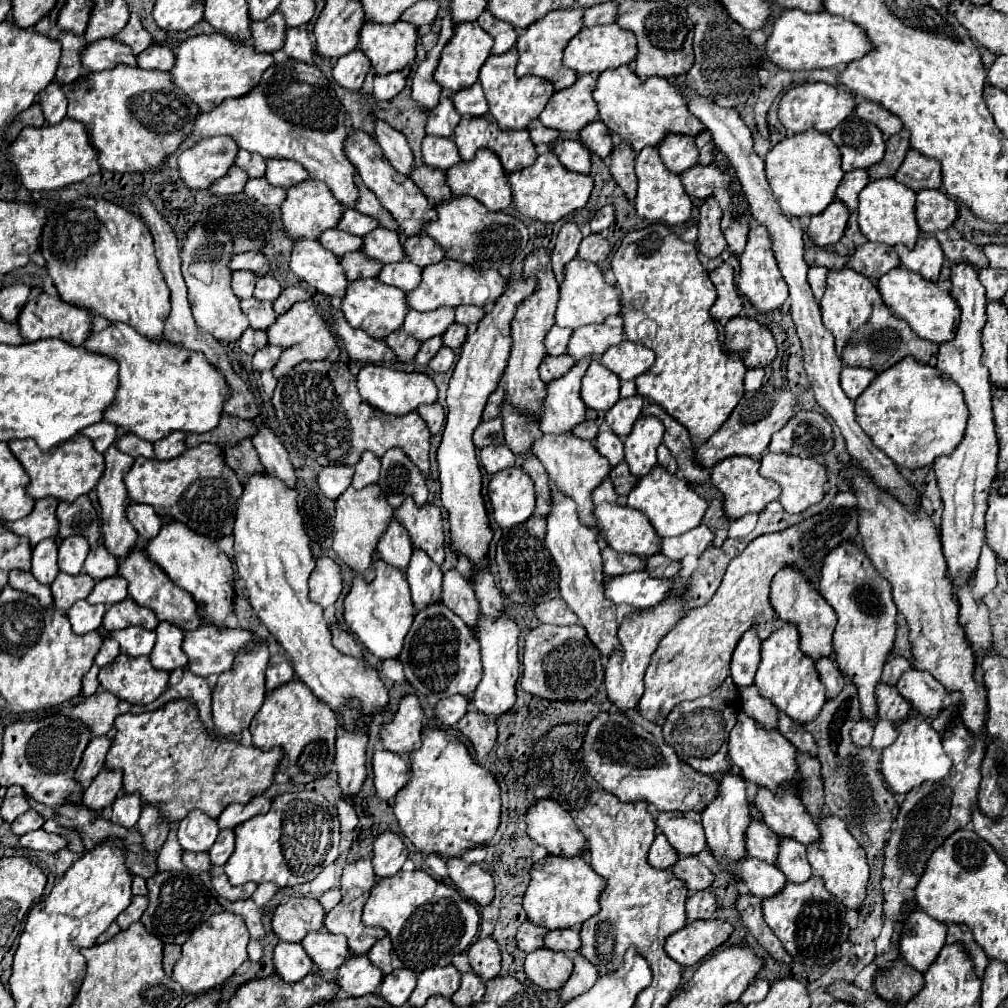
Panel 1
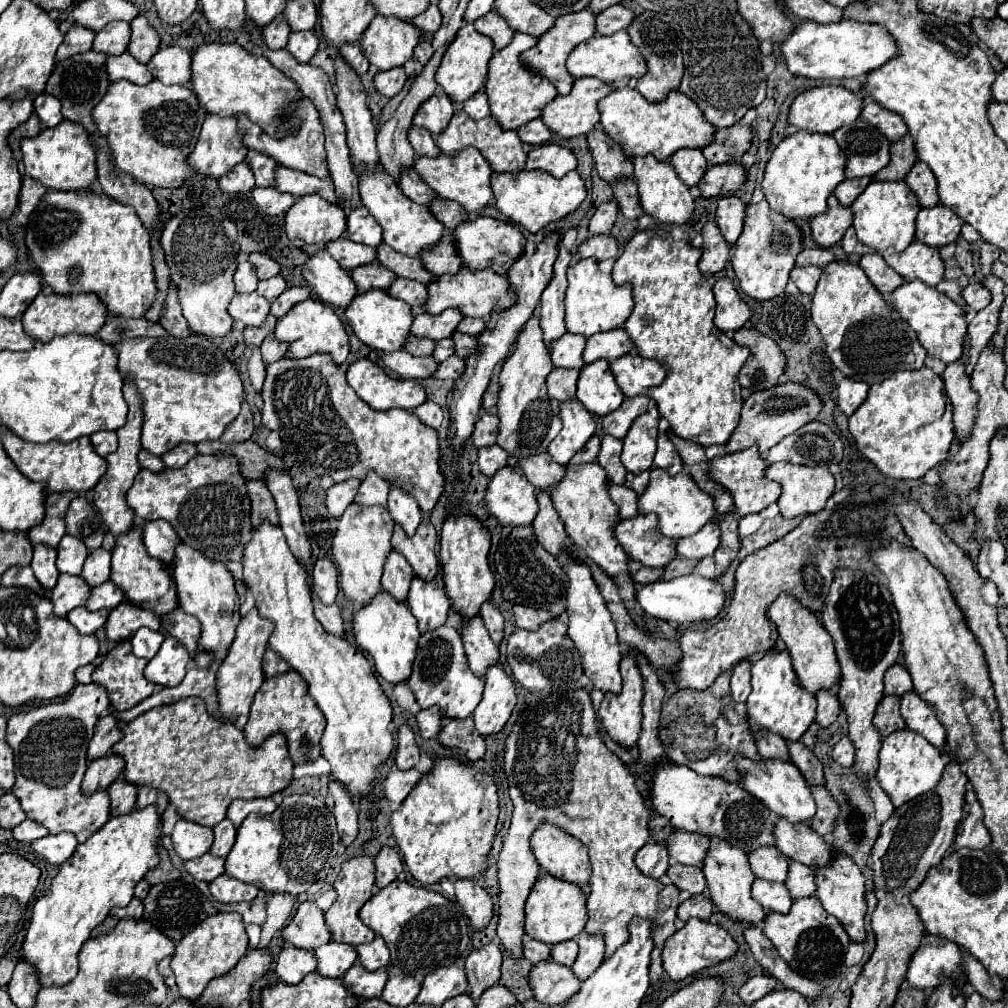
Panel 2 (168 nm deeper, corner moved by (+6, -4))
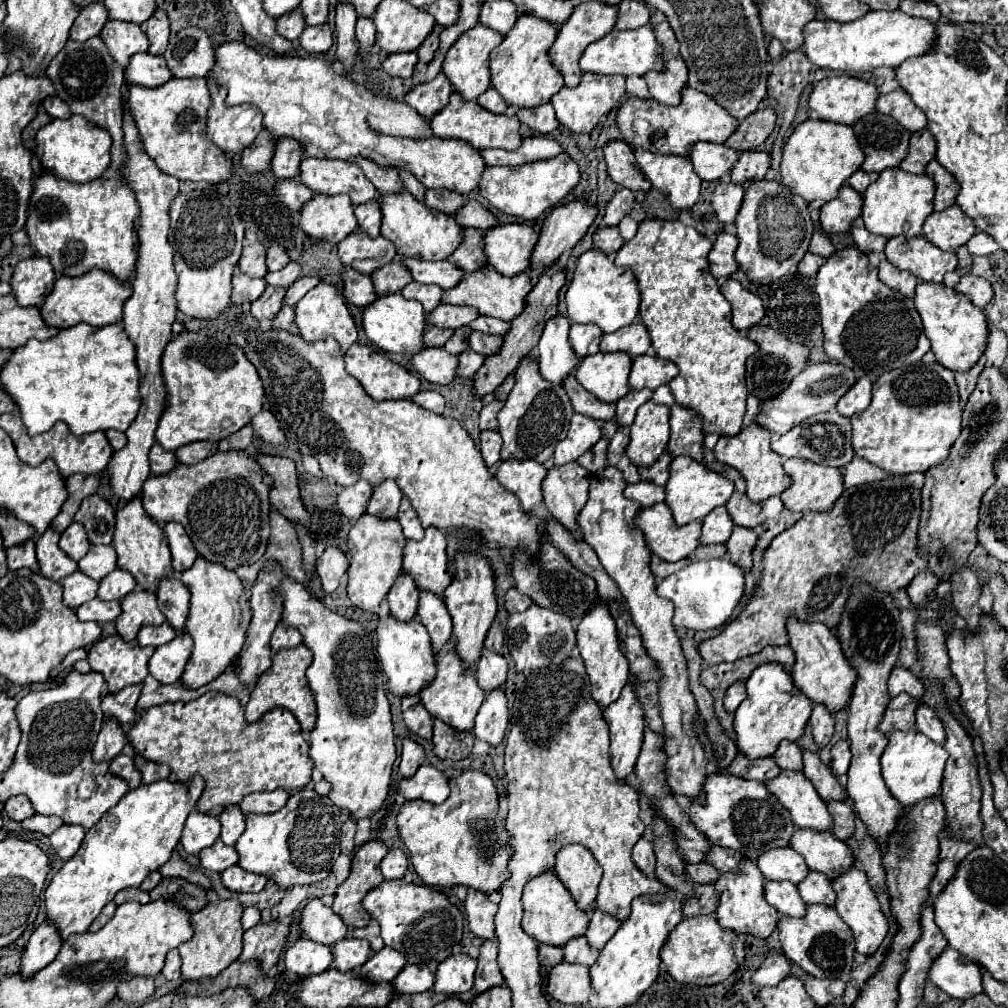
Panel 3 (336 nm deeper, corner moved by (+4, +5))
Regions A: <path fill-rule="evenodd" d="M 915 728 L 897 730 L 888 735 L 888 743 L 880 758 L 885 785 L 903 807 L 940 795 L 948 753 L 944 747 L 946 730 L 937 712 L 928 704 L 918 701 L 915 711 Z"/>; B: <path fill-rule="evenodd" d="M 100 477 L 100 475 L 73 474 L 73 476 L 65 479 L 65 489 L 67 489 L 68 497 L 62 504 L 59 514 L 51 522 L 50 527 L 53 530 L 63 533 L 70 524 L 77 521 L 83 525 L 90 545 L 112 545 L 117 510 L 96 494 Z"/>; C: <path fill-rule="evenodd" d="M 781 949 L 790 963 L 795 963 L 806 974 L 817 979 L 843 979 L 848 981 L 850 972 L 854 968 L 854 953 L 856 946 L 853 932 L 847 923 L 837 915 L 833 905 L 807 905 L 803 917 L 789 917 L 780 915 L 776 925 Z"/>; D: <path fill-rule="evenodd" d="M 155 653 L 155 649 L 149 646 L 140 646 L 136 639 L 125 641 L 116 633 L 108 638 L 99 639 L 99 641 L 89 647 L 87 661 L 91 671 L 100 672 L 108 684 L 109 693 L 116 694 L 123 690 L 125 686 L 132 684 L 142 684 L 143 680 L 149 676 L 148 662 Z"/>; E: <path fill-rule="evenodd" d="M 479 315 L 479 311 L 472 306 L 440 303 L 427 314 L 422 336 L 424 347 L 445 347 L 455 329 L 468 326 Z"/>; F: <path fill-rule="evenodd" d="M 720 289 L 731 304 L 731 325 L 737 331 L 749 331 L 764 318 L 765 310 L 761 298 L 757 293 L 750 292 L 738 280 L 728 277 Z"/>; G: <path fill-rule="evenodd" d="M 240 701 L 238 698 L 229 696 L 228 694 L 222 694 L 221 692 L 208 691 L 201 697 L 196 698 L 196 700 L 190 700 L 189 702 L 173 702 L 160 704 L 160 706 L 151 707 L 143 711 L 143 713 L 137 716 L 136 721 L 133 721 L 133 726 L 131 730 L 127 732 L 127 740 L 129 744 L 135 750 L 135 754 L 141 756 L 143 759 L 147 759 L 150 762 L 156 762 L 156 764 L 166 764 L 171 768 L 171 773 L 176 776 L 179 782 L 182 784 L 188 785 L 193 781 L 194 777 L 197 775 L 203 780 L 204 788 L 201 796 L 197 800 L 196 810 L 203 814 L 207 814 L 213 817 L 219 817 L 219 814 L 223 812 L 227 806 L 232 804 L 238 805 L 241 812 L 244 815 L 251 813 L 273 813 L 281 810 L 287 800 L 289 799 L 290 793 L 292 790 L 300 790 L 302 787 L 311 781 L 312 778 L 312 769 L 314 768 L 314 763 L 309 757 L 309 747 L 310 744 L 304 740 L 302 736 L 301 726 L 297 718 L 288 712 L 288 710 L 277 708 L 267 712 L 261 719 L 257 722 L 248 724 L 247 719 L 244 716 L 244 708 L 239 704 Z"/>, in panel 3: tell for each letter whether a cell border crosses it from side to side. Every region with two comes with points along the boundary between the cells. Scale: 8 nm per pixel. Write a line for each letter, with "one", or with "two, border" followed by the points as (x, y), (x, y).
A: two, border (915, 727), (930, 739), (943, 745)
B: two, border (95, 493), (92, 493), (80, 503), (73, 516), (74, 520)
C: one
D: one
E: two, border (427, 322), (440, 327), (453, 330)
F: one
G: two, border (289, 793), (281, 788), (252, 792), (246, 794), (238, 804)

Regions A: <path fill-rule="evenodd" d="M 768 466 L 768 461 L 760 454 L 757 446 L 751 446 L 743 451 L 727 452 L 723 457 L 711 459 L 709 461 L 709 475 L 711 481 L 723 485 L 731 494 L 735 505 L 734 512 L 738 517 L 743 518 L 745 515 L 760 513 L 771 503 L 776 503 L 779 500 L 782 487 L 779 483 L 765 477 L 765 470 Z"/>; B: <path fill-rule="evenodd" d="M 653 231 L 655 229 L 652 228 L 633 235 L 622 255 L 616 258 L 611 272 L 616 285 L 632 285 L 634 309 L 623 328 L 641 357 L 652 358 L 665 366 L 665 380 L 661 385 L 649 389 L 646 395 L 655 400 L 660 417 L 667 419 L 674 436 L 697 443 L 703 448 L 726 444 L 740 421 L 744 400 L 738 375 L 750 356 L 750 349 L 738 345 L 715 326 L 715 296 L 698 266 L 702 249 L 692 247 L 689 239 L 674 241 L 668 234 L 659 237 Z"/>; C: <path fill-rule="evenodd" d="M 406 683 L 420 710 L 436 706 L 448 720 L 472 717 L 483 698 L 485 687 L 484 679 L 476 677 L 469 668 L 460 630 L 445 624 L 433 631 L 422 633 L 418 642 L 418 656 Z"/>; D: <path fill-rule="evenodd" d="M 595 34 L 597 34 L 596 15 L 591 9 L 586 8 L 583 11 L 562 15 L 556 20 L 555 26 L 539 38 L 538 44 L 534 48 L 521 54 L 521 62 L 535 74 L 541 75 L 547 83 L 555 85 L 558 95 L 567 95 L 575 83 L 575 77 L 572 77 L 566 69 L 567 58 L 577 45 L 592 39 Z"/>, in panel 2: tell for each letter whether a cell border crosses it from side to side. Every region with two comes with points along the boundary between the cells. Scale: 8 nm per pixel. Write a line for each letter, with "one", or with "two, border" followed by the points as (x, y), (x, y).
A: one
B: one
C: one
D: one

